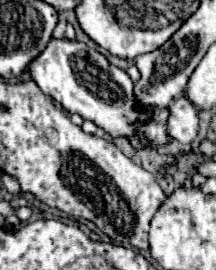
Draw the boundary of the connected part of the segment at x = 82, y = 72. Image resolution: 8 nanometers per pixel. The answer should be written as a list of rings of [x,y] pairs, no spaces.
[[[52,39],[38,59],[32,61],[30,75],[36,85],[50,95],[56,103],[62,105],[68,113],[78,113],[80,117],[94,121],[112,137],[134,137],[140,135],[142,143],[148,147],[162,147],[172,141],[168,135],[168,109],[156,107],[138,107],[134,95],[134,81],[126,71],[110,65],[104,55],[88,47],[86,43]]]

